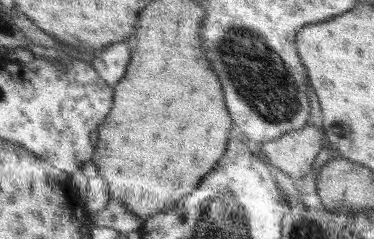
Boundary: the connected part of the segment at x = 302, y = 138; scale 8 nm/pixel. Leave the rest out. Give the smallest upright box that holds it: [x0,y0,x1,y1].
[257,124,324,182]

